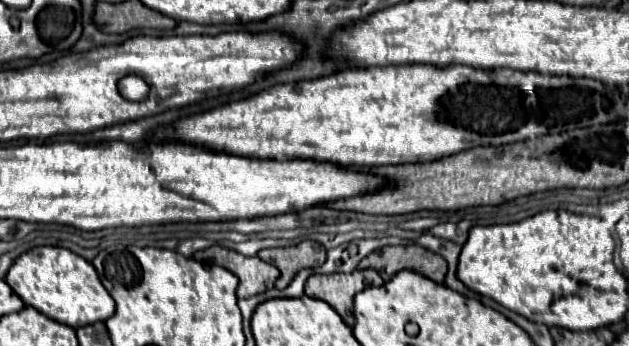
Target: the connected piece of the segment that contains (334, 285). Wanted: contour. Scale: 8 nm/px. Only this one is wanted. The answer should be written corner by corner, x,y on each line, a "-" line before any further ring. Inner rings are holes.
356,269
354,273
310,275
306,281
306,295
326,301
338,311
348,327
354,327
354,295
370,285
382,285
376,269

